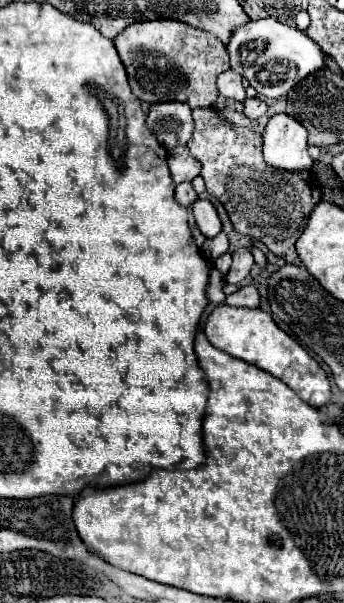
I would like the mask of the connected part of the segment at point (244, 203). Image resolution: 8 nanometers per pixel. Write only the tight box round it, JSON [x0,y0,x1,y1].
[188,107,320,265]

